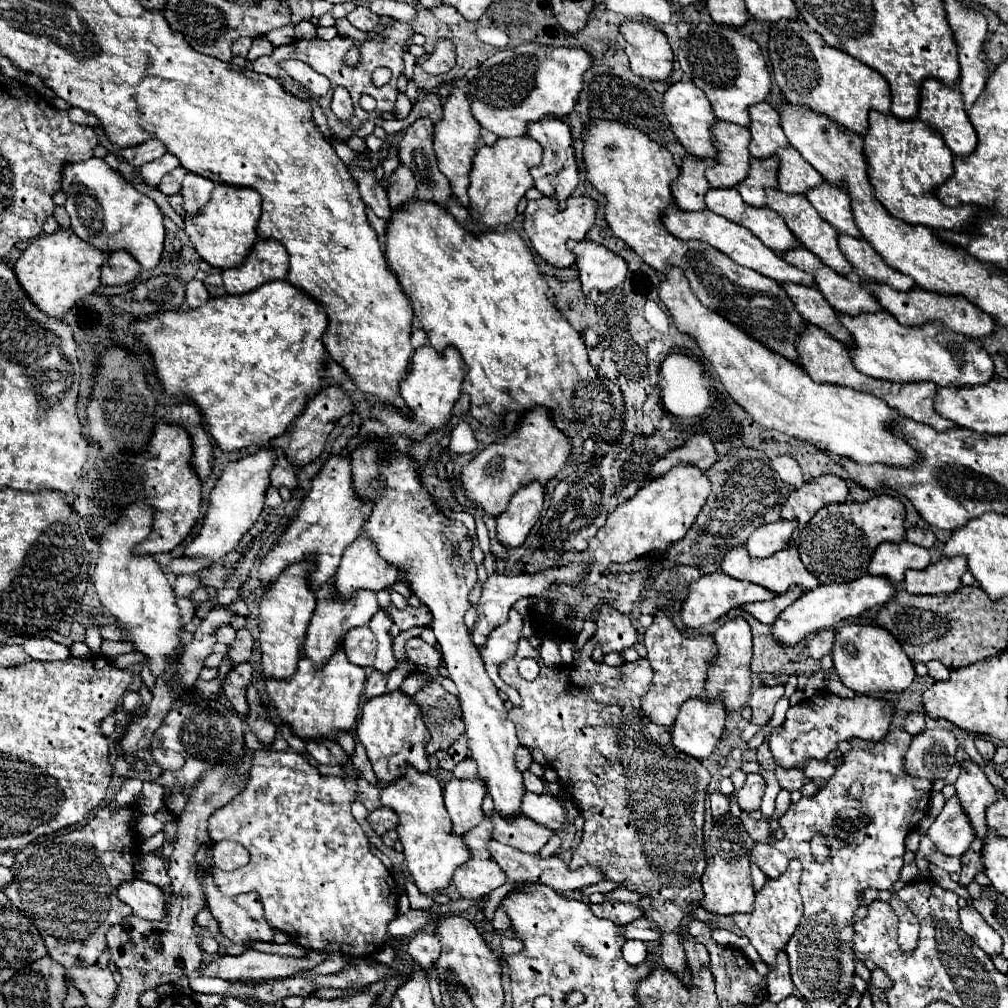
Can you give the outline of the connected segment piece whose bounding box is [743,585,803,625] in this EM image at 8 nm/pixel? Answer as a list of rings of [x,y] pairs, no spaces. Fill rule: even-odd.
[[[793,585],[793,589],[787,589],[785,593],[777,595],[777,597],[771,599],[771,601],[749,603],[749,605],[743,605],[743,609],[745,609],[747,613],[751,613],[755,619],[759,619],[761,623],[771,625],[771,623],[779,617],[779,613],[781,613],[783,609],[787,609],[793,601],[797,601],[801,595],[803,595],[803,589],[801,589],[799,585]]]

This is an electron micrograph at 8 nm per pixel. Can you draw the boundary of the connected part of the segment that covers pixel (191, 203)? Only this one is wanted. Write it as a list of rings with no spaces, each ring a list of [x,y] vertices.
[[[185,173],[185,179],[183,179],[185,203],[183,203],[183,207],[185,207],[187,215],[197,213],[209,201],[213,187],[215,187],[215,183],[209,181],[207,177],[201,177],[197,173]]]

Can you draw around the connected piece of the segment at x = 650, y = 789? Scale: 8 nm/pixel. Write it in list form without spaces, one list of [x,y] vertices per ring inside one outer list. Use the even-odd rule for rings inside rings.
[[[524,638],[519,641],[515,659],[501,665],[501,679],[521,693],[521,707],[509,711],[509,719],[517,727],[519,743],[529,749],[539,749],[545,755],[545,761],[555,769],[563,787],[577,799],[579,811],[585,819],[583,837],[573,851],[569,869],[591,865],[603,873],[607,871],[607,881],[641,893],[637,905],[643,911],[643,917],[657,923],[661,933],[659,949],[663,965],[689,983],[691,979],[685,969],[685,953],[681,947],[681,939],[685,939],[681,935],[681,927],[683,919],[693,913],[703,897],[703,801],[711,783],[709,771],[701,761],[685,753],[677,753],[671,745],[669,729],[653,725],[653,721],[641,713],[641,707],[635,705],[649,690],[654,675],[647,659],[609,667],[593,661],[593,657],[585,651],[579,651],[577,665],[547,667],[538,651]],[[525,657],[535,659],[541,667],[535,681],[525,681],[519,677],[515,659],[519,662]]]

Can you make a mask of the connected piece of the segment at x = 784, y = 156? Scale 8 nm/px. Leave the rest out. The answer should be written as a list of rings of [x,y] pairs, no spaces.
[[[793,147],[777,151],[779,157],[779,189],[785,193],[805,195],[809,189],[823,183],[823,177],[801,157]]]

